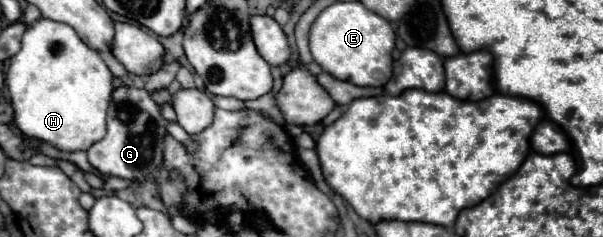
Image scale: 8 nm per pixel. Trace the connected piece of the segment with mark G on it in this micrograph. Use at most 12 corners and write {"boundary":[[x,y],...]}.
{"boundary":[[121,86],[89,150],[103,176],[145,182],[163,162],[165,118]]}

